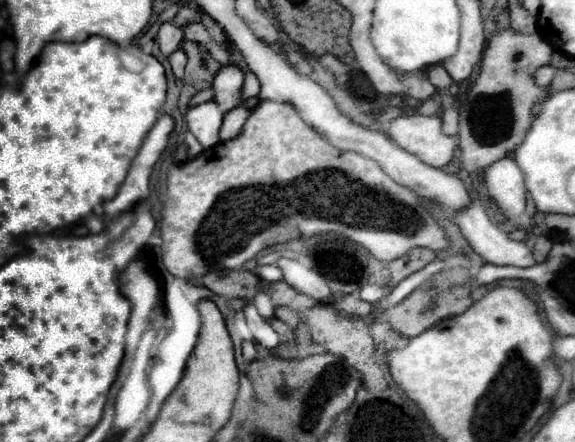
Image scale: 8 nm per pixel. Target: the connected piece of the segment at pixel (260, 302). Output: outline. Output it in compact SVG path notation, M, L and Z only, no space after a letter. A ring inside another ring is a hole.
M260 293L260 295L256 295L254 297L254 305L256 305L256 309L260 311L260 315L264 315L266 319L272 319L274 317L274 303L272 303L272 299L268 297L268 293Z

